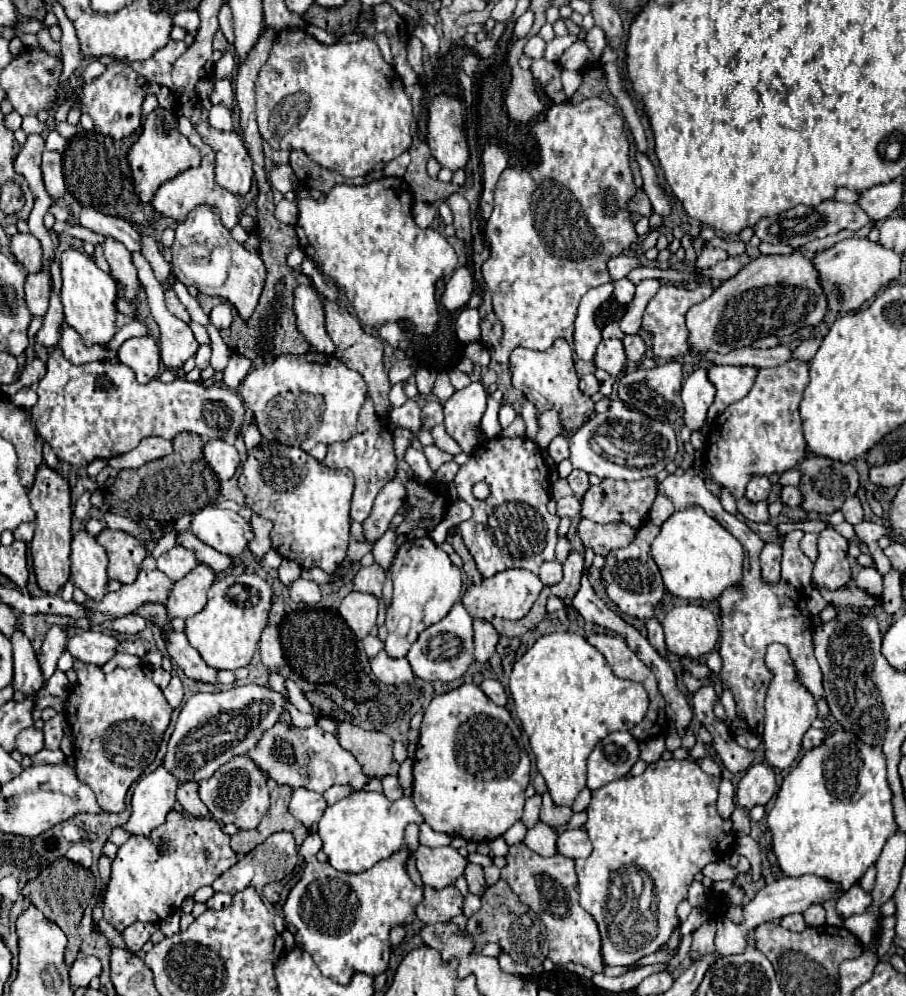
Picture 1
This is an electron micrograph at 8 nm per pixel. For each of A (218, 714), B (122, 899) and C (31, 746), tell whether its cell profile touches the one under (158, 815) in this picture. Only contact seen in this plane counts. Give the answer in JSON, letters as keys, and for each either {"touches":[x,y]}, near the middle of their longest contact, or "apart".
{"A":{"touches":[172,773]},"B":{"touches":[152,829]},"C":"apart"}

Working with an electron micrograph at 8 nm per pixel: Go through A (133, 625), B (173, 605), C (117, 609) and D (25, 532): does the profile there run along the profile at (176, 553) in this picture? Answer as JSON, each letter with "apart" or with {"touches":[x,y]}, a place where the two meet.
{"A":"apart","B":{"touches":[185,574]},"C":{"touches":[165,575]},"D":"apart"}

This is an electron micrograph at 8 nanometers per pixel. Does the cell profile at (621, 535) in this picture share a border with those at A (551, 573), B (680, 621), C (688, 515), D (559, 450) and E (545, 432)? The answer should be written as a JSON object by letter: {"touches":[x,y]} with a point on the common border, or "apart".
{"A":"apart","B":"apart","C":"apart","D":"apart","E":"apart"}

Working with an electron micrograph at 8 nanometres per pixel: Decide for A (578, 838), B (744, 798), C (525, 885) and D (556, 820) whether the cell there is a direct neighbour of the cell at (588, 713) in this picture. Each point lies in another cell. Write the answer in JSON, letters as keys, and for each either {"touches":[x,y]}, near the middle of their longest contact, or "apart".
{"A":"apart","B":"apart","C":"apart","D":{"touches":[555,804]}}

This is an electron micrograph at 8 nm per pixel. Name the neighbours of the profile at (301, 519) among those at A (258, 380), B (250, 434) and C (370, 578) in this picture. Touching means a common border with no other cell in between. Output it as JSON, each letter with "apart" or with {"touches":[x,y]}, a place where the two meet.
{"A":{"touches":[287,445]},"B":{"touches":[255,447]},"C":"apart"}

